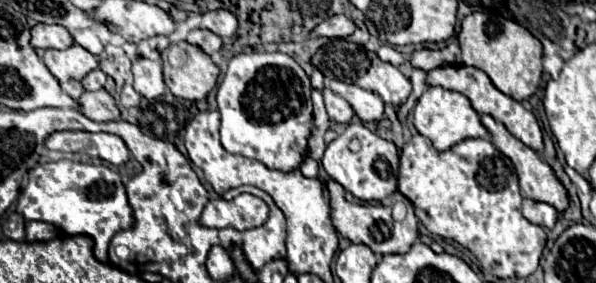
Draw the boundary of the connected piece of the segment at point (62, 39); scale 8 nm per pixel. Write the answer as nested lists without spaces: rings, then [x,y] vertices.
[[[38,23],[32,29],[32,45],[40,49],[68,49],[74,43],[72,35],[60,25]]]

